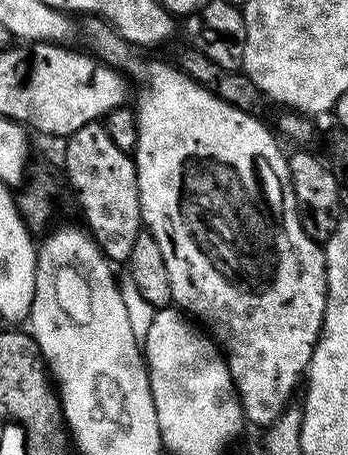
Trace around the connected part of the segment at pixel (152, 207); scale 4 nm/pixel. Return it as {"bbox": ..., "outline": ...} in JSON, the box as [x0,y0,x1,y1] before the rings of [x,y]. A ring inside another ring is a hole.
{"bbox":[80,16,326,428],"outline":[[[90,16],[83,22],[86,23],[80,26],[80,30],[81,33],[83,30],[94,41],[93,53],[106,65],[113,66],[115,70],[125,75],[127,79],[135,78],[139,88],[142,89],[138,94],[138,106],[136,105],[138,135],[132,155],[138,177],[138,199],[145,229],[152,236],[156,236],[156,244],[160,244],[160,253],[164,255],[164,264],[168,268],[168,280],[172,280],[173,305],[189,315],[191,319],[201,323],[208,331],[209,337],[213,338],[224,351],[245,421],[259,428],[271,426],[285,412],[287,406],[291,405],[293,398],[290,397],[293,396],[298,381],[301,383],[307,373],[313,350],[322,334],[322,321],[326,311],[326,256],[323,247],[313,242],[301,227],[294,186],[290,182],[287,155],[282,154],[281,148],[278,147],[279,139],[275,131],[271,127],[270,131],[260,119],[254,118],[258,116],[251,111],[236,108],[212,93],[211,90],[205,90],[199,82],[192,80],[186,73],[179,70],[177,65],[170,63],[169,66],[166,62],[145,62],[144,59],[137,58],[134,55],[137,53],[130,43],[124,41],[104,19]]]}

